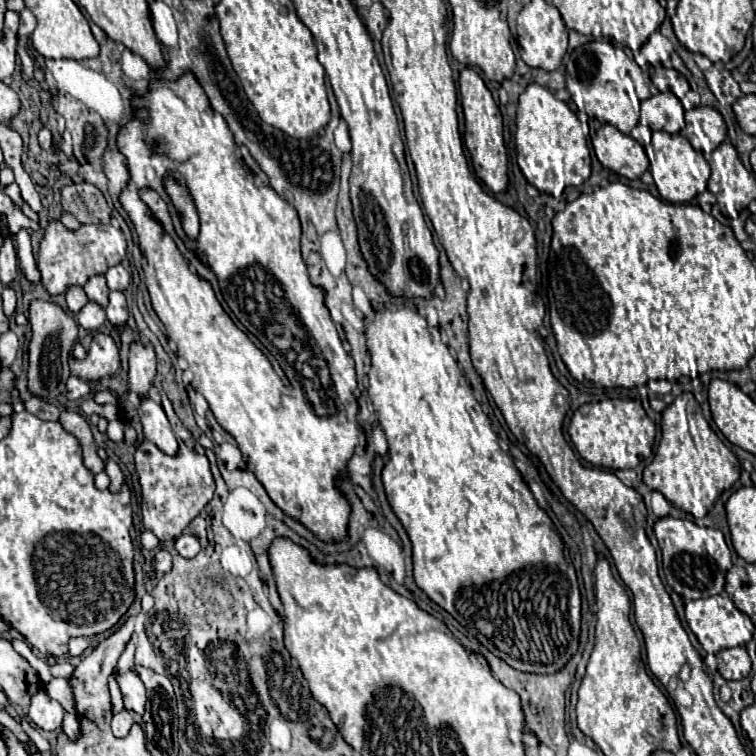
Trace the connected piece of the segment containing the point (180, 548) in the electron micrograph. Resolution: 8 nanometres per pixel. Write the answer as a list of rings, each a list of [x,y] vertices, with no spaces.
[[[183,532],[183,534],[175,540],[175,548],[177,548],[177,552],[179,552],[183,558],[193,558],[193,556],[197,556],[197,552],[201,550],[199,540],[197,540],[193,534],[189,534],[189,532]]]

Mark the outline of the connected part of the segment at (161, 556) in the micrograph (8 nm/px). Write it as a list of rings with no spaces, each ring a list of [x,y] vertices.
[[[159,550],[155,554],[155,570],[161,572],[161,574],[165,574],[165,572],[171,570],[171,554],[167,550]]]

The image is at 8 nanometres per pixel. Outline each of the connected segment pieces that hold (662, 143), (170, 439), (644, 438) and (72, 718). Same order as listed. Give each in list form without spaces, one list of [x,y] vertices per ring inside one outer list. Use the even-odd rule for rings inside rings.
[[[653,132],[651,144],[645,146],[645,152],[650,160],[655,156],[655,160],[651,164],[651,174],[653,174],[653,180],[655,180],[657,190],[663,200],[673,202],[673,204],[683,204],[683,202],[693,200],[703,190],[707,190],[707,180],[711,174],[709,164],[701,152],[693,150],[693,146],[689,144],[689,140],[685,136]]]
[[[139,398],[137,414],[143,426],[143,434],[147,440],[155,442],[165,454],[175,454],[177,438],[171,430],[171,424],[163,412],[163,406],[153,402],[151,398]]]
[[[603,400],[597,404],[583,404],[573,414],[567,432],[579,456],[597,468],[637,468],[645,458],[651,458],[653,454],[655,424],[637,400]]]
[[[67,714],[63,718],[63,732],[69,736],[69,740],[77,740],[81,736],[81,726],[79,726],[79,718],[75,714]]]

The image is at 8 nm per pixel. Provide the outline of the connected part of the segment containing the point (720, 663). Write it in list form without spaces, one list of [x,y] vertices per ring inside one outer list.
[[[743,646],[727,648],[717,654],[717,668],[725,680],[741,680],[751,672],[751,660]]]

